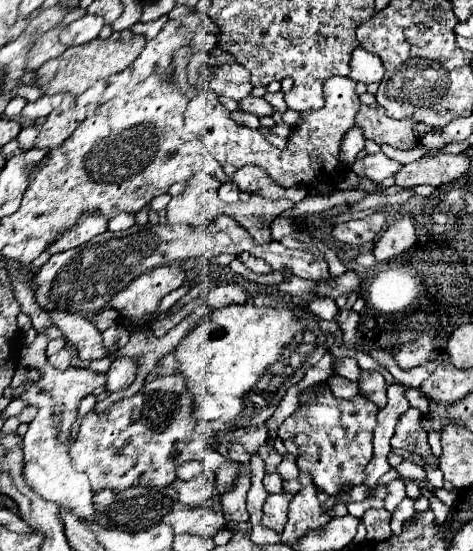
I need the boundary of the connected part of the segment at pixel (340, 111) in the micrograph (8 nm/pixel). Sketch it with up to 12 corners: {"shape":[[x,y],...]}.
{"shape":[[356,82],[324,84],[286,148],[236,124],[214,92],[186,128],[236,168],[262,166],[284,188],[338,184],[342,136],[360,110]]}

